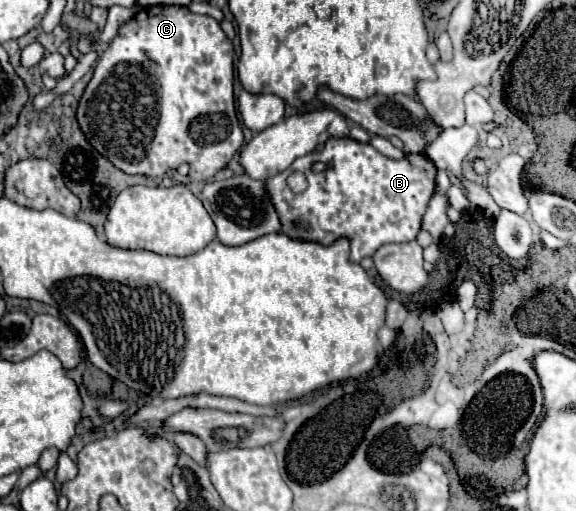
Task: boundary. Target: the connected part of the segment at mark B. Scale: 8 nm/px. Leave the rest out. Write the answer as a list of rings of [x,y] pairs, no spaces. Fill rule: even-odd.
[[[330,138],[326,140],[326,146],[322,152],[310,152],[294,160],[288,170],[268,178],[266,184],[270,184],[270,194],[274,196],[274,206],[278,208],[284,234],[292,238],[322,242],[322,244],[332,244],[336,238],[346,236],[350,238],[350,248],[352,248],[350,260],[360,262],[364,256],[372,256],[382,244],[408,242],[416,238],[422,226],[422,216],[426,212],[426,206],[436,190],[436,166],[426,154],[406,154],[402,160],[392,160],[380,154],[370,144],[362,144],[352,138]],[[312,160],[330,164],[330,168],[320,174],[314,174],[310,172]],[[294,170],[302,172],[308,180],[308,188],[300,194],[294,194],[286,182],[290,172]]]

